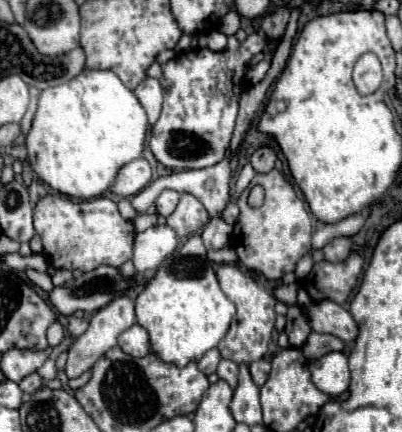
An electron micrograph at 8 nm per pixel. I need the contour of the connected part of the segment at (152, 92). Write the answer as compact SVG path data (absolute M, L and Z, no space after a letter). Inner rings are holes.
M147 77L143 83L137 85L135 95L139 99L139 103L143 105L143 109L147 111L149 123L153 125L161 113L161 103L163 103L163 89L161 83L153 77Z

